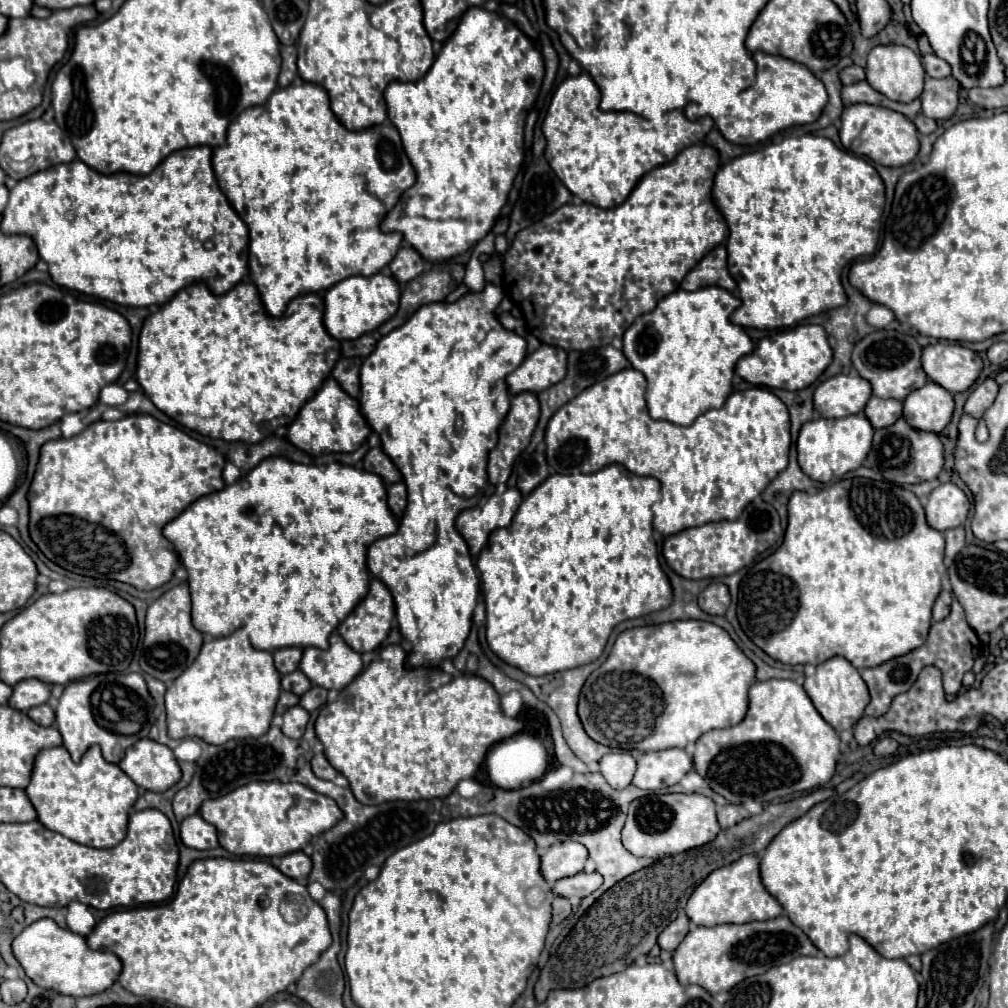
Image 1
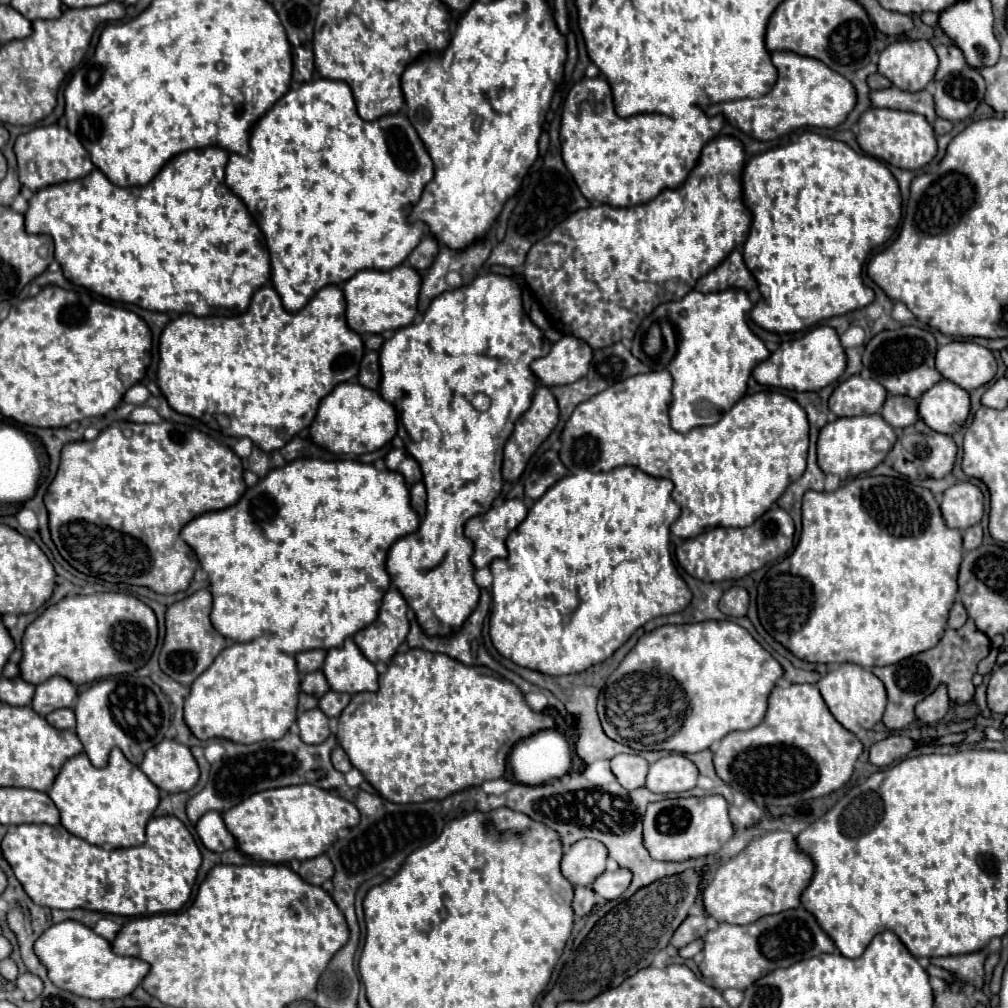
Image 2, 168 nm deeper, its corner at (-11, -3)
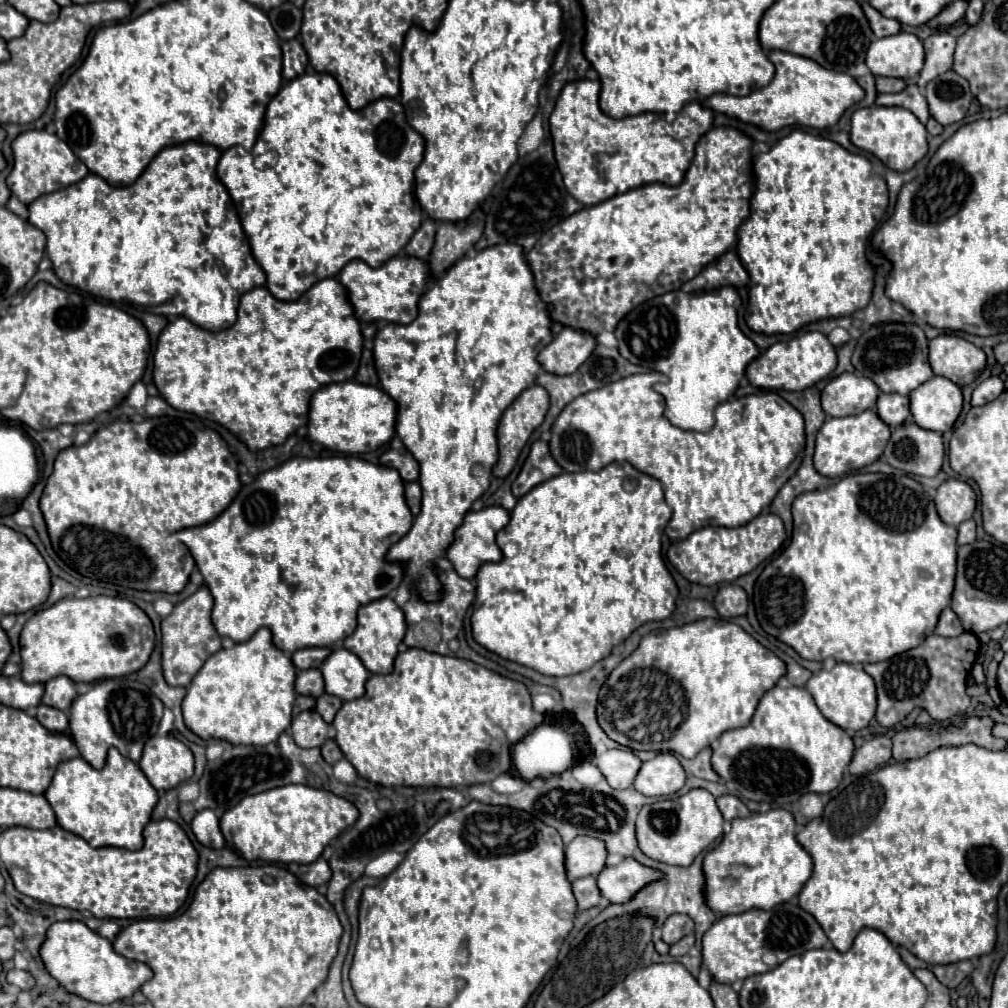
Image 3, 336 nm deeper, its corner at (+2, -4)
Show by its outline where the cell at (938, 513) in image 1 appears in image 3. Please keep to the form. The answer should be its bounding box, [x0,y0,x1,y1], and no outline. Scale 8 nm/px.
[935,480,977,526]

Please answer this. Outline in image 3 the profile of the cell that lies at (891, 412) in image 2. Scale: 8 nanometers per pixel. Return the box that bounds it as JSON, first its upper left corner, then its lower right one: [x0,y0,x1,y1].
[877,392,909,426]

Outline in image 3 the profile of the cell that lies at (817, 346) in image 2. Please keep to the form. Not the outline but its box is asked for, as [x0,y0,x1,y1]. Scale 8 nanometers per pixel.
[747,332,837,390]

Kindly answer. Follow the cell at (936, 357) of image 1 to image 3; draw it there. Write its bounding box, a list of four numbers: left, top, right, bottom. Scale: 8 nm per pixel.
[929,334,985,388]

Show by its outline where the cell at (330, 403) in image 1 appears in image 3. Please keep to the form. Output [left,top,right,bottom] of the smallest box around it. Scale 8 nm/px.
[307,382,397,454]

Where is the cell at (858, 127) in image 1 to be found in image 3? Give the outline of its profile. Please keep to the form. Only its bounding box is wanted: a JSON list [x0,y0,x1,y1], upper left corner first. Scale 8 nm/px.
[851,106,927,172]

